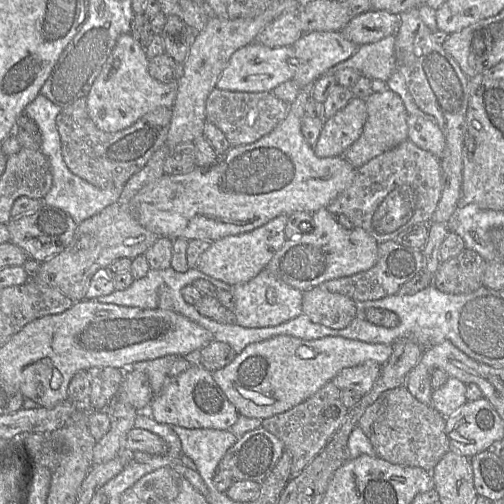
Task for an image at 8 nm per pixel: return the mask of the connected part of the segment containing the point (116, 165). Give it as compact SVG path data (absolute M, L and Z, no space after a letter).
M86 97L61 110L56 117L62 155L69 170L100 189L124 187L151 156L165 143L172 117L172 108L159 107L148 112L133 125L115 133L100 130L89 117Z

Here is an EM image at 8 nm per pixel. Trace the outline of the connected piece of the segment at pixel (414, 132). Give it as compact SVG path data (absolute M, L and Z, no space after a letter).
M409 114L407 124L408 139L440 159L445 149L445 138L437 123Z

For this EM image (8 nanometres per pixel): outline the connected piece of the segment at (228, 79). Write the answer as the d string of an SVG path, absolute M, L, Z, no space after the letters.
M253 42L232 54L215 87L235 92L271 92L281 83L293 78L296 66L289 64L290 58L295 58L292 46L270 48Z

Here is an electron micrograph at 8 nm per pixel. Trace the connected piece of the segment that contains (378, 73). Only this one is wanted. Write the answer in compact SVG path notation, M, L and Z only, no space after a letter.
M395 35L378 42L361 45L347 60L335 65L328 73L351 68L371 80L387 82L396 71Z

